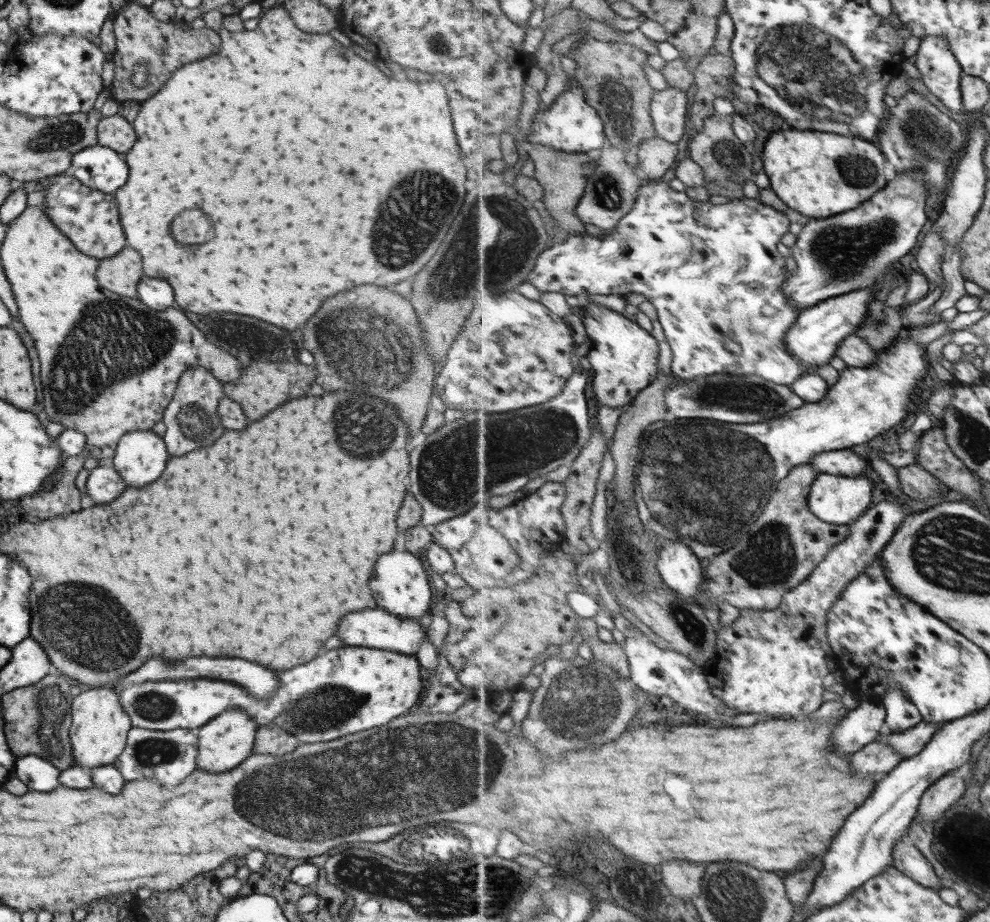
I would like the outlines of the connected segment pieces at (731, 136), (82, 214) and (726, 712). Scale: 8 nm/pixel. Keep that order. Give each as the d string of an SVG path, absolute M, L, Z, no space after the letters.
M714 114L706 118L706 128L693 138L690 150L691 158L703 166L705 173L708 174L710 182L706 186L714 194L728 194L732 199L737 199L738 194L742 194L742 198L748 197L745 188L746 183L754 176L754 160L737 135L731 117Z
M68 172L49 177L49 184L43 191L46 199L44 204L46 215L84 254L92 258L105 259L118 254L126 246L118 206L111 194L88 188Z
M640 628L630 630L625 636L624 647L631 662L632 679L640 689L655 698L656 696L670 697L680 706L700 712L700 714L704 714L704 718L708 716L710 720L726 722L728 718L738 714L738 710L732 710L730 706L724 704L724 700L720 700L720 697L714 694L713 686L708 680L707 668L700 666L689 656L672 647L667 650L659 648L656 643L646 638L646 634Z

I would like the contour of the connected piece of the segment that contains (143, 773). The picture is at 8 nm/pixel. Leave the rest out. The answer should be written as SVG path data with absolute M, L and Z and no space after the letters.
M131 727L124 750L113 762L116 770L130 782L142 778L155 778L162 786L178 786L197 768L198 729L148 730Z

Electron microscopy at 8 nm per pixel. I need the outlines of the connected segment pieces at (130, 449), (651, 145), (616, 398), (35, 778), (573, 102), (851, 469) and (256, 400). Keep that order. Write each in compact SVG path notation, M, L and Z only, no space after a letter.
M133 430L118 441L113 467L128 487L138 488L160 478L169 457L163 437L152 430Z
M660 136L650 138L636 151L641 172L646 174L650 182L660 180L676 164L680 149L678 144L672 144Z
M590 302L582 310L584 325L593 345L588 358L596 372L593 384L598 396L597 405L627 409L661 374L660 342L651 331L610 307Z
M30 754L25 757L17 757L15 768L16 778L22 780L32 790L50 792L56 786L61 785L61 782L58 782L61 773L59 767L38 755Z
M578 77L572 78L572 87L562 94L548 112L537 114L534 128L529 134L532 147L548 145L566 153L587 153L591 150L604 149L606 137L610 138L607 134L606 122L598 113L598 108L589 102L585 86Z
M852 449L832 450L823 452L811 463L819 470L820 474L844 474L846 476L862 476L868 472L867 457L862 457Z
M298 358L277 360L276 362L254 362L249 364L241 377L235 381L223 383L223 391L226 397L235 400L244 414L250 420L258 420L262 416L266 416L270 410L274 410L276 406L284 404L286 400L304 396L310 382L314 382L316 378L316 367L314 365L302 364Z

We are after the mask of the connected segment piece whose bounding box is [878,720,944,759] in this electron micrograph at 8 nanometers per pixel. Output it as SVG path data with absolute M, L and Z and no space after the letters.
M926 720L918 723L918 726L910 727L906 732L888 733L885 731L878 739L890 743L892 749L896 749L905 759L920 754L935 739L941 723L931 723Z

